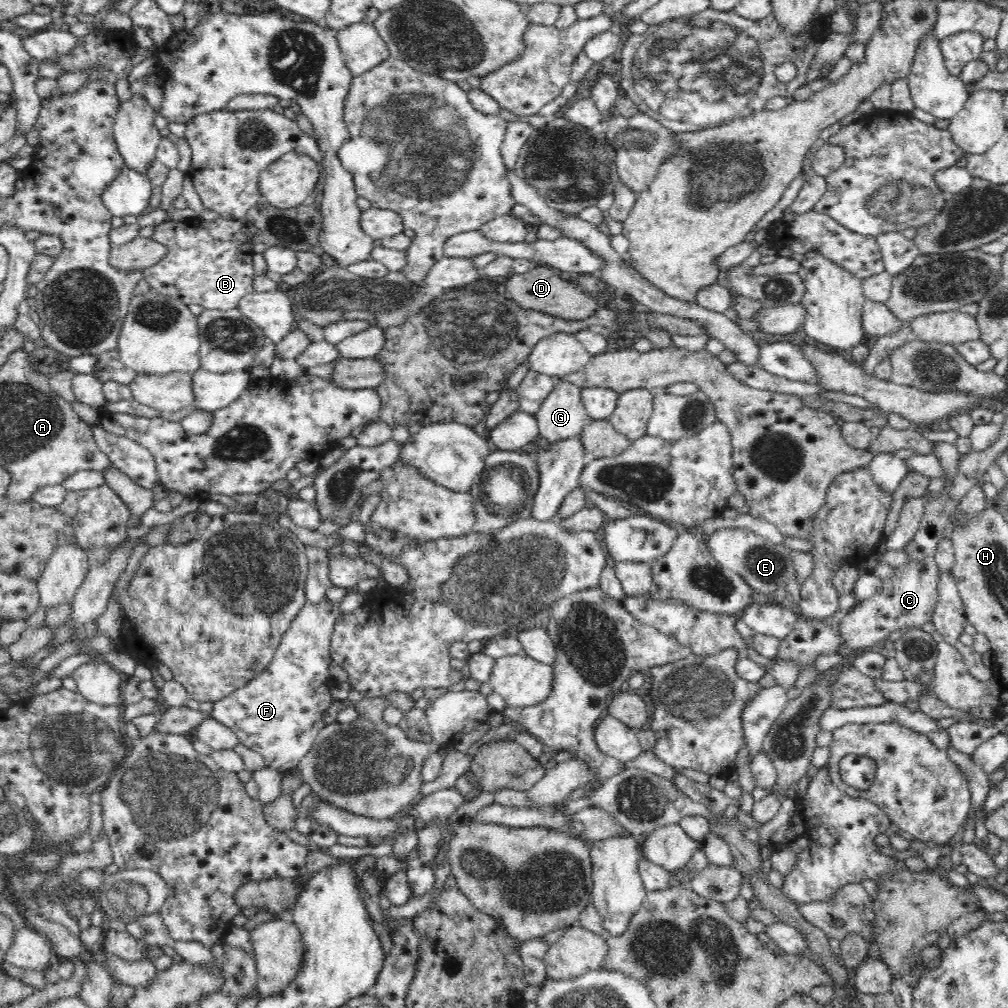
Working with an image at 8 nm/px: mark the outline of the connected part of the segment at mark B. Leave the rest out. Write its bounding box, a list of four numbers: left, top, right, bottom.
[144,218,255,309]

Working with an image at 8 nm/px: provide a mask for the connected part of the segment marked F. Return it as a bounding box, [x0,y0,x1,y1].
[211,598,342,771]

